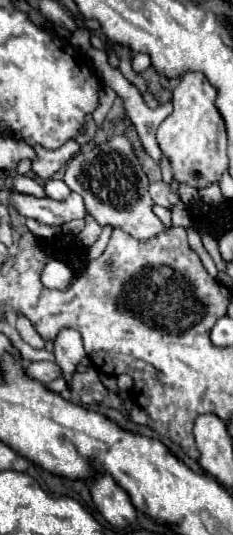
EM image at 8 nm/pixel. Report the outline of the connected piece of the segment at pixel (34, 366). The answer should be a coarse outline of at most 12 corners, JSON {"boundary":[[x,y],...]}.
{"boundary":[[32,362],[28,374],[44,384],[62,376],[56,362]]}

